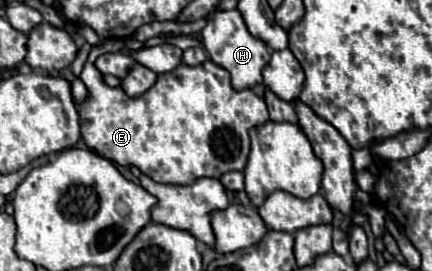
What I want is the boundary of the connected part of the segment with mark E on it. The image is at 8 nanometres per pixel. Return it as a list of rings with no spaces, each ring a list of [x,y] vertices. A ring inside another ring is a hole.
[[[105,39],[102,47],[92,47],[92,53],[89,53],[88,61],[80,73],[80,79],[88,87],[86,101],[78,105],[82,139],[88,149],[96,151],[98,155],[120,167],[134,165],[158,183],[188,185],[200,177],[218,179],[228,171],[242,171],[250,153],[248,129],[268,121],[268,109],[264,99],[258,97],[252,89],[236,91],[230,83],[230,73],[224,67],[216,65],[212,59],[196,67],[182,63],[176,69],[158,75],[158,81],[144,95],[128,97],[122,87],[108,87],[104,83],[104,75],[94,67],[100,53],[119,52],[123,48],[121,39]]]

